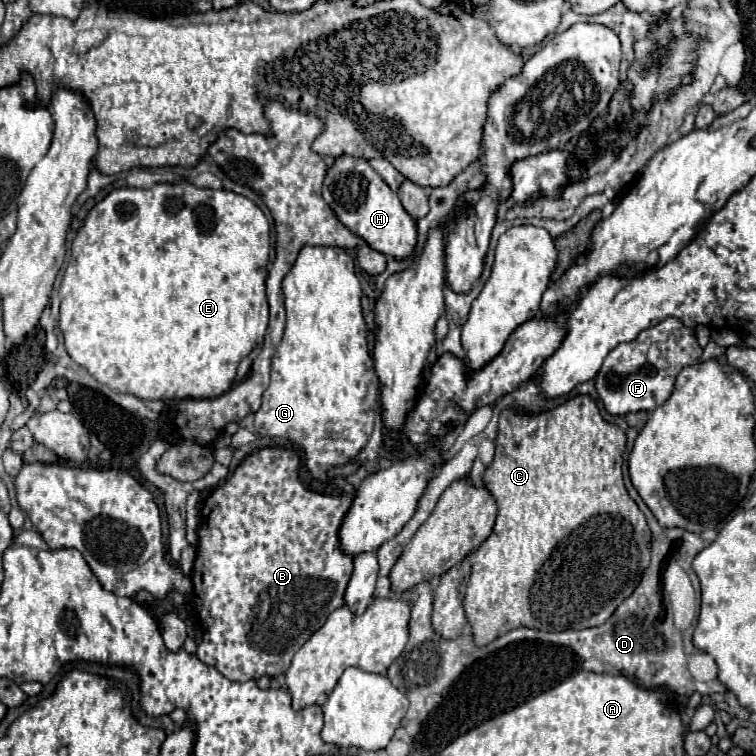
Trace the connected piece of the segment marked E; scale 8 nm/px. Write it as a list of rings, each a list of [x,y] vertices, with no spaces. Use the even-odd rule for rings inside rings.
[[[188,180],[160,182],[152,188],[118,188],[112,190],[100,204],[96,204],[84,226],[78,230],[72,242],[72,258],[64,272],[58,298],[60,298],[60,330],[70,358],[84,366],[98,382],[110,386],[116,392],[132,394],[140,400],[184,400],[184,398],[214,398],[228,392],[234,384],[242,382],[252,362],[244,358],[256,354],[264,342],[268,326],[268,304],[266,304],[266,276],[268,276],[268,254],[270,254],[270,224],[264,212],[246,196],[230,190],[208,190],[198,188]]]

